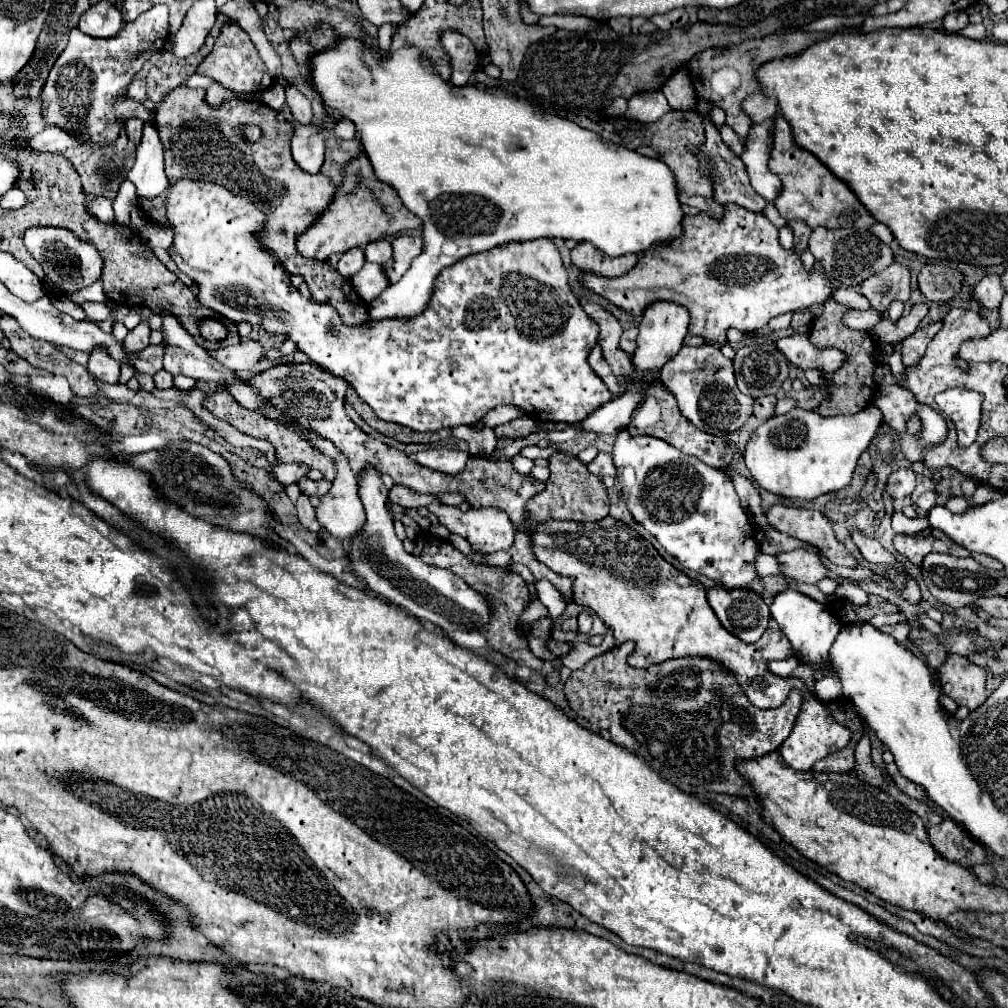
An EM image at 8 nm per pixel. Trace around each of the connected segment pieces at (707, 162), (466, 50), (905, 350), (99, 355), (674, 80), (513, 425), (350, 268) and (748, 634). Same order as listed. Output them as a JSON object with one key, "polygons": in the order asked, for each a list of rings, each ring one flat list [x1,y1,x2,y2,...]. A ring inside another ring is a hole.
{"polygons":[[[703,116,705,120,705,134,707,134,707,140,705,144,701,146,697,154,699,162,701,162,701,172,703,176,709,176,713,178,713,184,715,184,715,200,719,204,739,204,751,212,763,212,763,208,767,206,767,200,763,196,759,196,753,188,751,188,751,182,749,182,749,176,747,176,747,170,745,170,745,164,739,156,735,156,721,140,717,128,707,120,707,116],[717,170,719,170,719,178,717,178]],[[457,30,443,32,441,46,449,56,449,64,451,64,451,70,453,70,453,74,451,74,453,86,465,86,473,68,477,66,475,46,471,44,471,40,467,36,463,36]],[[935,322,935,324,929,324,925,328,919,328,915,330,911,336,907,336,905,340,901,340,897,344,897,350,901,352,903,356,903,364,905,366,913,366,921,360,921,356,925,354,927,350,927,344,933,340,933,336,941,330,941,322]],[[95,348,91,354,89,354,89,364,87,364,87,370,101,382,107,382,107,384,117,384,119,382,119,362,115,358,109,356,109,352,105,348]],[[681,66,675,76,671,76,665,86,661,88,665,98,669,100,669,106,673,110,693,110,697,104,697,92,689,80,689,72,685,66]],[[521,416,521,418,517,418,509,424,503,424,503,426,495,428,497,436,507,436,507,438,525,438,533,432,537,432,537,422,529,416]],[[351,248,349,252,341,254,339,262,337,262,337,272,343,276,343,278,353,278,361,266,365,264,365,256,363,256,363,250,361,248]],[[717,584,707,592,707,600,725,630,739,640,755,642,763,636,771,614,769,606,753,588,739,588,729,592]]]}

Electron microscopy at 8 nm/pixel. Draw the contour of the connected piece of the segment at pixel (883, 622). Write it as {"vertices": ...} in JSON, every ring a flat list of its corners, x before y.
{"vertices":[[877,614,869,620,869,624,875,626,875,628,883,628,883,626,895,624,895,622,907,622,905,614]]}

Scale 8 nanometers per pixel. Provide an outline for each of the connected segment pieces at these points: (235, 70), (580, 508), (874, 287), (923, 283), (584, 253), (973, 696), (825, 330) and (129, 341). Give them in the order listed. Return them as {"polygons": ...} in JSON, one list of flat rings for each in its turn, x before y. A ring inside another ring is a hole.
{"polygons":[[[231,20,225,24,213,44,213,50,203,58,203,62,197,66,197,74,209,76,213,80,219,80,223,86,235,90,235,92,263,92,273,84,273,78,257,54,253,42,249,40,247,32,237,24,237,20]],[[553,452,549,458,549,480,545,482,545,490,535,494,525,510,527,518,535,524,549,522,549,520,577,520,577,522,593,522,601,520,609,514,609,498,603,482,587,470,587,466,573,454,567,452]],[[893,262,877,276,869,276,869,280,861,284,861,294,869,298,871,306,875,306,877,310,885,310,893,300,907,302,911,296,909,270]],[[927,264,919,272,919,288,929,302,949,302,959,294,963,274,941,264]],[[577,244,571,250,571,260,581,272,593,272,597,276,605,278,617,278,625,272,631,272,633,266,637,266,639,256,637,254,625,254,621,258,609,258,601,254,591,244]],[[949,654,945,664,937,668,937,676,943,694,955,700,959,706,975,710,987,700,985,670,977,664,971,664,967,656]],[[829,298,825,302,825,310,821,316,817,316,811,324,809,330,809,340,817,348,837,348,845,354,845,362,839,370,831,374,821,374,827,382,831,382,827,388,821,386,819,390,825,392,825,400,813,410,821,416,837,416,837,414,855,414,863,408,867,408,873,402,873,396,877,394,877,384,875,384,875,368,879,366,877,360,877,342,871,338,869,332,853,330,843,324,843,314,847,314,851,308,845,304,839,304,837,300]],[[139,322,133,330,129,330,129,334,123,342,125,352,127,354,137,354,137,352,145,350,149,346,149,334,151,334,151,330,149,330,147,322]]]}

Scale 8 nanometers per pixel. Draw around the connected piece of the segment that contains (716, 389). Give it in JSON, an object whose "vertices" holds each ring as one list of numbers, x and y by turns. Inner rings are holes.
{"vertices":[[683,346,677,356,673,356,661,368,661,380,675,394,681,414,697,428,713,436,731,434,753,414,753,398,739,392,733,378,733,368,729,360,717,350,717,346]]}

